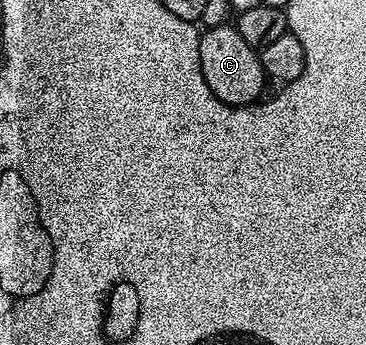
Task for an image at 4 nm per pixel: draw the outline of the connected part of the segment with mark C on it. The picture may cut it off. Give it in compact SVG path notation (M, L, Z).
M236 25L211 27L201 34L199 40L199 64L207 88L228 106L252 106L262 97L261 89L267 85L265 70L261 66L261 55L239 36Z

